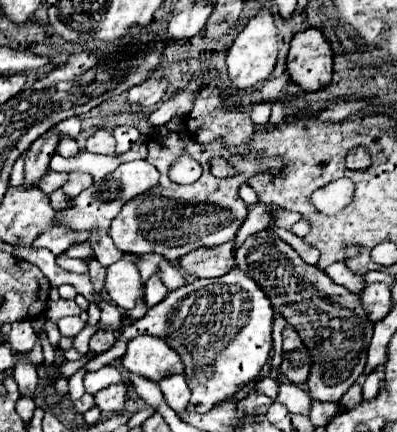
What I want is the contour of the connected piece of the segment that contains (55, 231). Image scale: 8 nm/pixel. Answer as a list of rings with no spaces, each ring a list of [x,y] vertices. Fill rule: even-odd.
[[[51,226],[49,230],[45,230],[43,234],[39,234],[35,240],[33,240],[33,248],[39,250],[39,248],[47,248],[51,250],[55,256],[69,250],[69,246],[73,244],[81,244],[89,238],[89,232],[75,232],[75,230],[69,230],[65,226]]]

